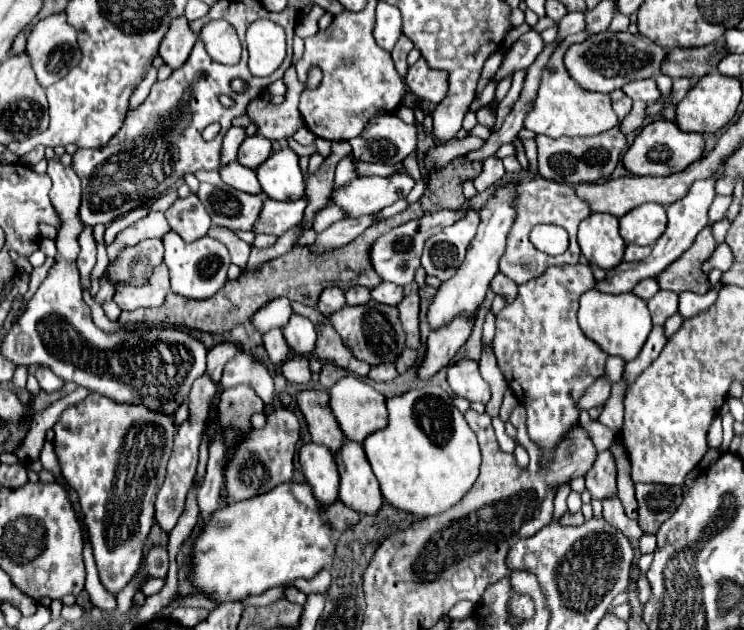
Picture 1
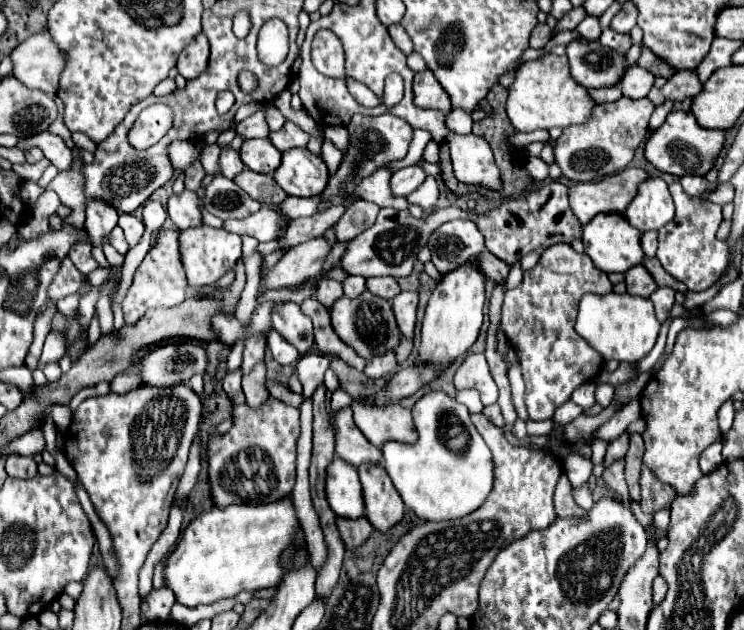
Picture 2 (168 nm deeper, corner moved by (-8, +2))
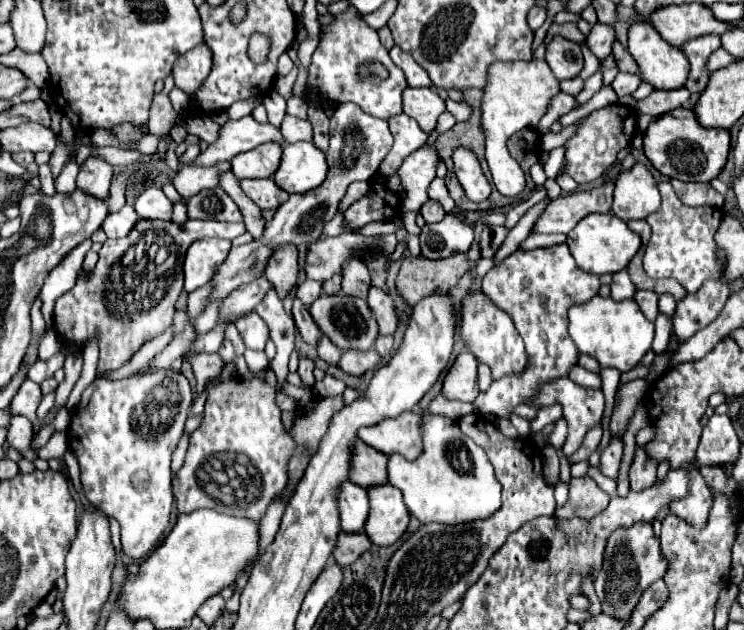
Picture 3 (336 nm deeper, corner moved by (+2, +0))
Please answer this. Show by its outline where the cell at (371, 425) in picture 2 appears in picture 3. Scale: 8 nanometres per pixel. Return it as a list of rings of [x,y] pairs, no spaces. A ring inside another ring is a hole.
[[[402,412],[396,418],[384,418],[374,426],[360,428],[358,438],[368,446],[376,448],[378,452],[384,454],[398,452],[404,458],[414,460],[422,448],[418,422],[420,422],[420,414]]]

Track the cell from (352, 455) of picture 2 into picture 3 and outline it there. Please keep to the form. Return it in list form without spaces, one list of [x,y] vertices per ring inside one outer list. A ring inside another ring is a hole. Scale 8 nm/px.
[[[356,440],[350,448],[350,470],[348,478],[350,482],[368,488],[374,484],[386,484],[388,476],[384,476],[384,468],[388,462],[388,456],[366,446],[362,440]]]

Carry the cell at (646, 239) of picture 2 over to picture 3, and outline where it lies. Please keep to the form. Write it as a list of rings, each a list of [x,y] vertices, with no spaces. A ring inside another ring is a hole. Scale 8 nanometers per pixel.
[[[634,220],[634,222],[628,222],[628,226],[630,226],[630,230],[634,230],[642,238],[642,244],[648,244],[650,228],[648,228],[646,220]]]

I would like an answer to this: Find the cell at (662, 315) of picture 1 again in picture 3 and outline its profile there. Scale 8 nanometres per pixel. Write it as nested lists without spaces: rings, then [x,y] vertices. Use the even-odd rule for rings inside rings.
[[[638,290],[636,296],[634,296],[634,300],[642,308],[644,316],[654,322],[656,316],[658,316],[658,294],[652,292],[652,290]]]

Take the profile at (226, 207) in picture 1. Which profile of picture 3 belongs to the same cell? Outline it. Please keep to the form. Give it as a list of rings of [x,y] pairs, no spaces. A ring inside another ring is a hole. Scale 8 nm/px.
[[[220,188],[202,190],[188,200],[188,218],[198,220],[222,220],[222,222],[240,222],[242,212],[232,202],[232,198]]]

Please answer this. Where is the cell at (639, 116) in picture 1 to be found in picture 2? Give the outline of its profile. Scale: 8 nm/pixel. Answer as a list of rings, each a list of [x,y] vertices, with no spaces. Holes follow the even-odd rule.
[[[676,72],[668,78],[668,82],[662,88],[652,88],[648,94],[648,100],[652,100],[656,106],[664,104],[666,100],[680,102],[684,98],[694,98],[698,92],[702,92],[704,84],[700,82],[696,72]]]

